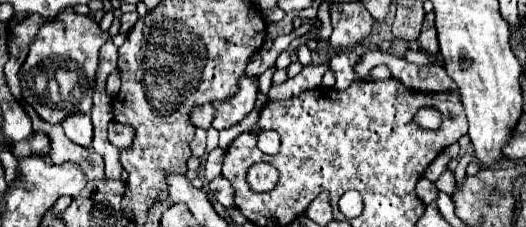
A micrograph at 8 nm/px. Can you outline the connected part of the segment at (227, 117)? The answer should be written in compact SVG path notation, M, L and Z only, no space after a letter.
M243 75L243 77L241 77L241 83L239 83L239 91L237 91L231 99L213 105L213 107L215 107L215 115L213 115L213 123L211 123L211 125L213 125L217 131L237 125L237 123L239 123L245 115L249 115L251 109L255 107L257 93L259 93L257 77L247 77L247 75Z

